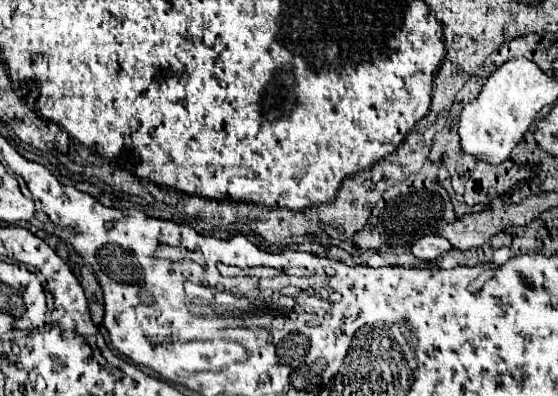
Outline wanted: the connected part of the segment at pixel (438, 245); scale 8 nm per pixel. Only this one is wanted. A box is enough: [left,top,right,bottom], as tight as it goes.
[413,235,451,261]

